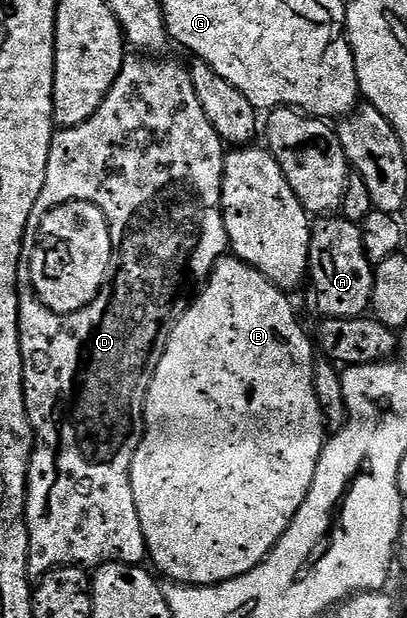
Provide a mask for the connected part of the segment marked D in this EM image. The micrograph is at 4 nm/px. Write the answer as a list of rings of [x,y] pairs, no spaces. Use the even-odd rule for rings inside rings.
[[[141,56],[126,57],[115,84],[109,89],[108,96],[92,117],[83,124],[67,126],[54,133],[47,162],[47,180],[43,184],[43,192],[39,194],[39,200],[35,202],[33,215],[29,218],[25,229],[24,249],[31,252],[37,246],[37,233],[47,212],[51,212],[59,204],[75,204],[76,202],[95,204],[107,216],[113,233],[115,251],[115,273],[111,278],[111,288],[106,289],[101,297],[87,308],[74,314],[56,314],[51,312],[51,308],[44,306],[37,299],[28,261],[22,260],[19,264],[17,295],[19,296],[19,336],[21,337],[25,380],[25,407],[35,439],[33,457],[29,459],[29,494],[25,497],[25,523],[29,529],[29,573],[37,580],[44,574],[50,574],[54,568],[59,566],[96,568],[108,562],[139,566],[146,561],[147,547],[135,504],[131,472],[137,455],[137,447],[140,446],[142,440],[139,427],[143,422],[147,392],[151,388],[155,368],[159,368],[159,360],[165,354],[165,345],[169,342],[174,328],[177,327],[177,321],[188,312],[198,297],[199,291],[209,281],[209,275],[213,273],[217,263],[227,254],[229,237],[225,231],[225,217],[221,211],[221,185],[223,184],[227,147],[221,141],[219,132],[215,132],[211,120],[207,120],[207,112],[203,112],[203,104],[199,104],[199,96],[195,94],[195,84],[191,82],[189,75],[189,66],[185,64],[180,66],[177,62],[161,61],[165,60],[146,60]]]

